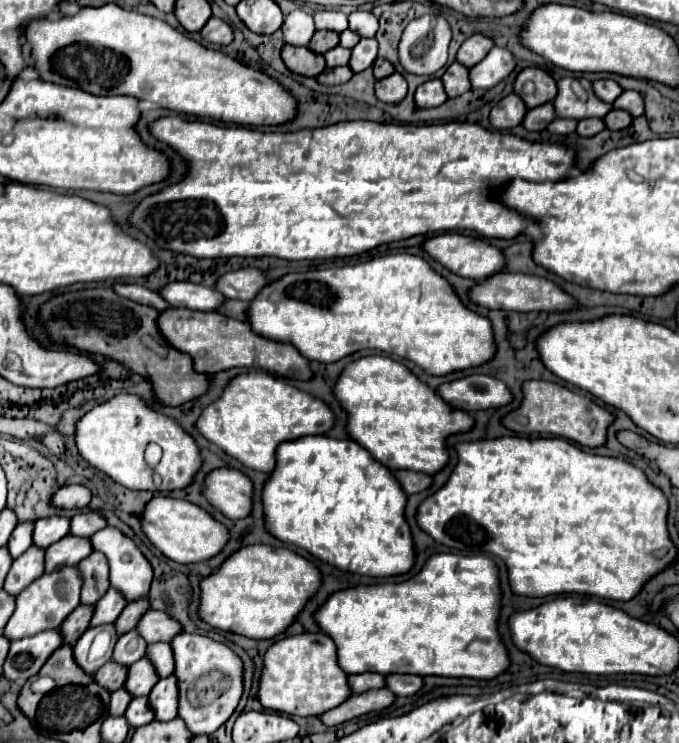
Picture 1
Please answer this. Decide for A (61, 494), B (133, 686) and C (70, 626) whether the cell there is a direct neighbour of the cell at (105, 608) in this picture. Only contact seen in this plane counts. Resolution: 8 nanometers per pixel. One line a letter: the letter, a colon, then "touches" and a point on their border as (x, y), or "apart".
A: apart
B: apart
C: touches (91, 616)

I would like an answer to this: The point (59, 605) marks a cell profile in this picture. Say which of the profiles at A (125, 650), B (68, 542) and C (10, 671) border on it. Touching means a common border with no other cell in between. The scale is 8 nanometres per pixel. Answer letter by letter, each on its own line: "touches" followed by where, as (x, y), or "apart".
A: apart
B: touches (60, 569)
C: touches (35, 634)

